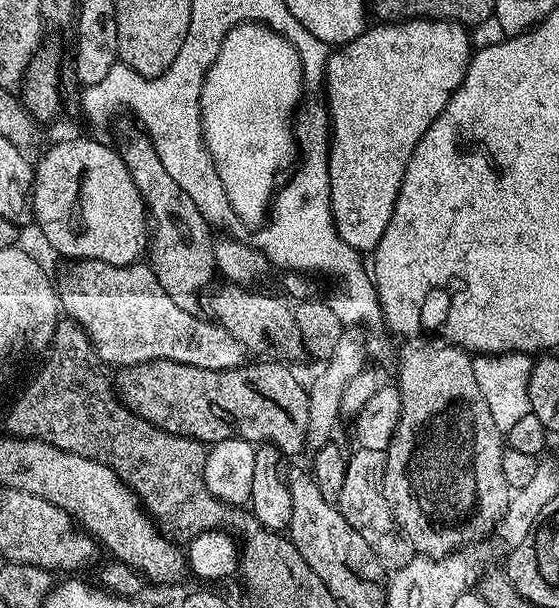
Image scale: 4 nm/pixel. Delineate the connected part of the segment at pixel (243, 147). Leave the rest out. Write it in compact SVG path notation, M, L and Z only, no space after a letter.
M240 24L232 28L227 38L221 40L219 54L207 70L201 91L201 129L205 145L213 159L215 170L231 198L231 206L237 225L232 237L254 247L257 236L277 220L277 200L281 191L289 188L305 164L305 144L301 144L301 132L297 132L297 120L301 120L301 108L326 108L324 79L317 76L317 100L309 96L309 73L302 74L302 62L298 52L285 36L271 31L264 24Z

